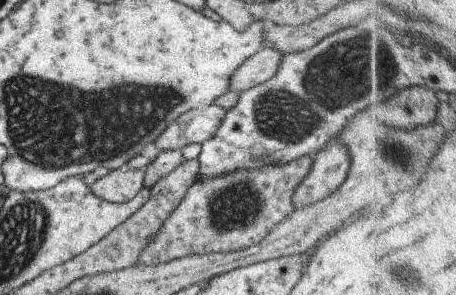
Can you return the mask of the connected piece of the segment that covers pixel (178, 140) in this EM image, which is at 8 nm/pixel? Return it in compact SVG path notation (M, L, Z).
M211 104L182 113L153 142L160 151L181 150L186 145L202 144L218 131L226 109Z

